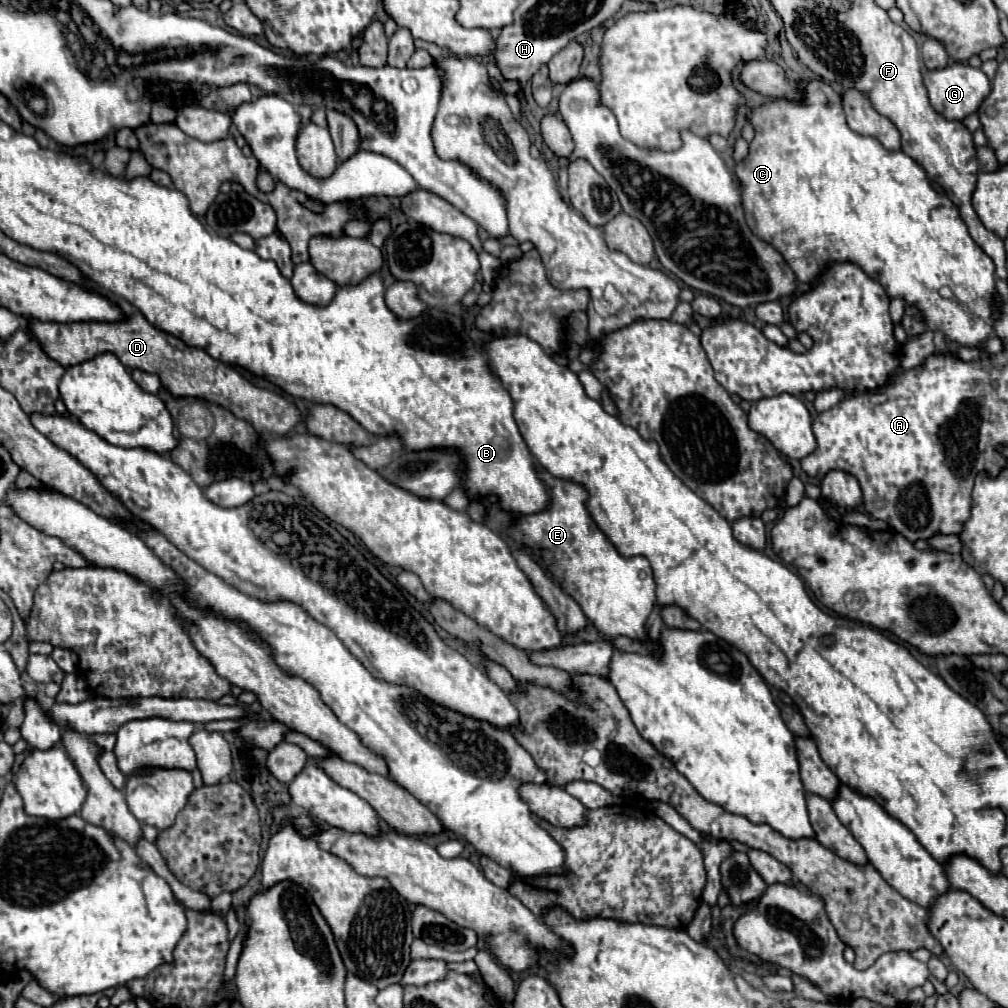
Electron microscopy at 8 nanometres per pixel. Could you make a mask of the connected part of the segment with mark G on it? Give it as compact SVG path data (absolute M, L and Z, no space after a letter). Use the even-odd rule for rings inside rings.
M951 63L943 69L921 69L923 73L923 83L929 91L929 99L931 99L931 105L941 113L945 115L947 119L963 119L967 117L969 113L977 111L979 105L983 103L983 99L989 95L991 87L989 87L989 79L987 75L981 71L981 69L975 69L967 63Z

